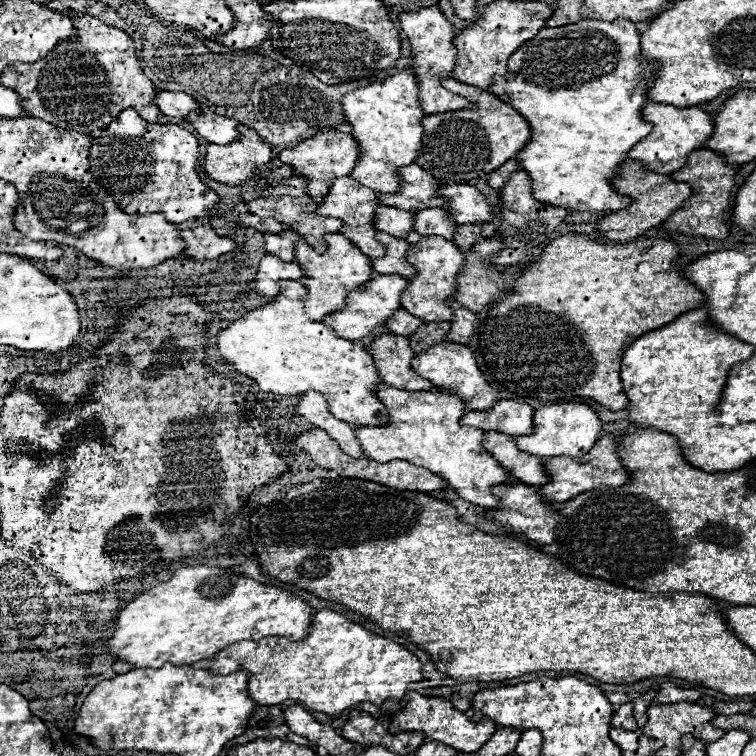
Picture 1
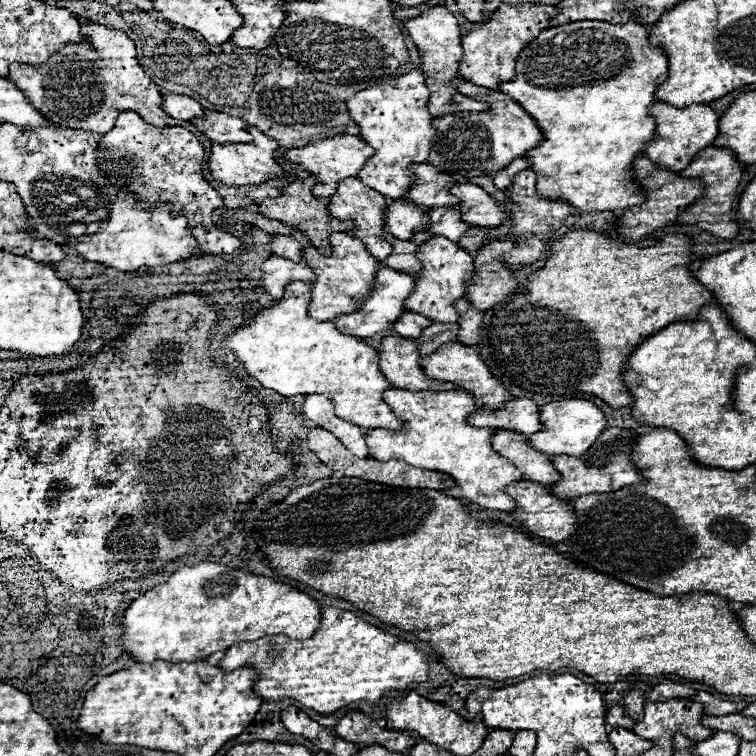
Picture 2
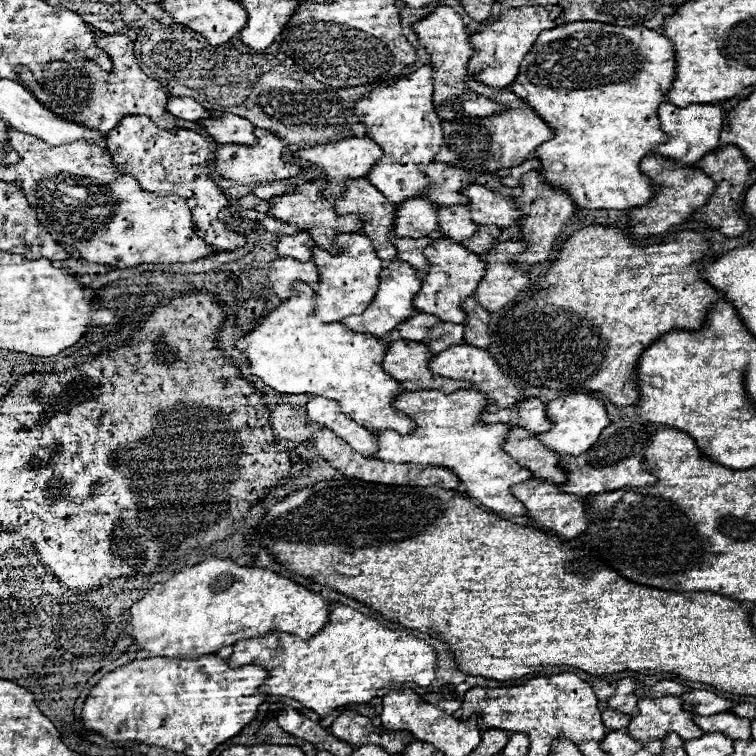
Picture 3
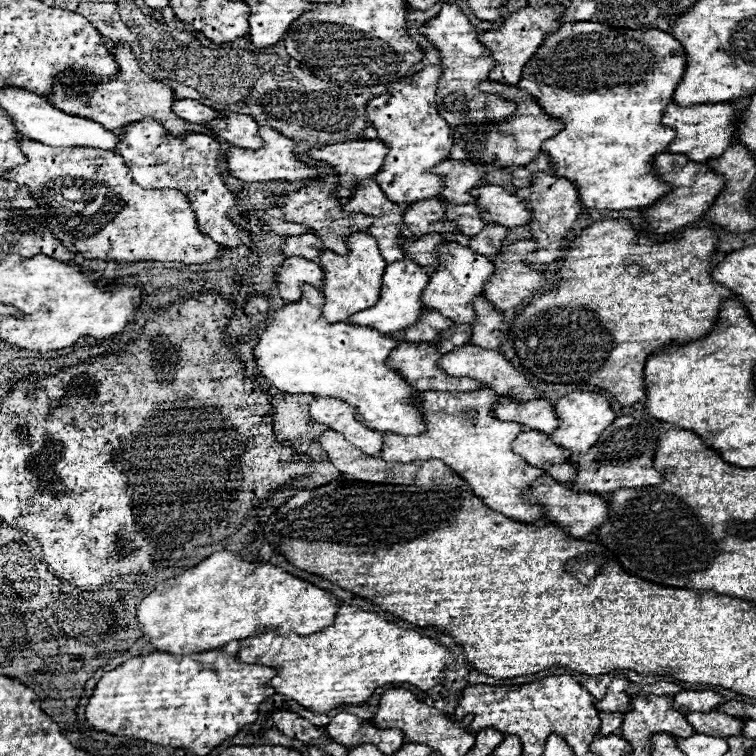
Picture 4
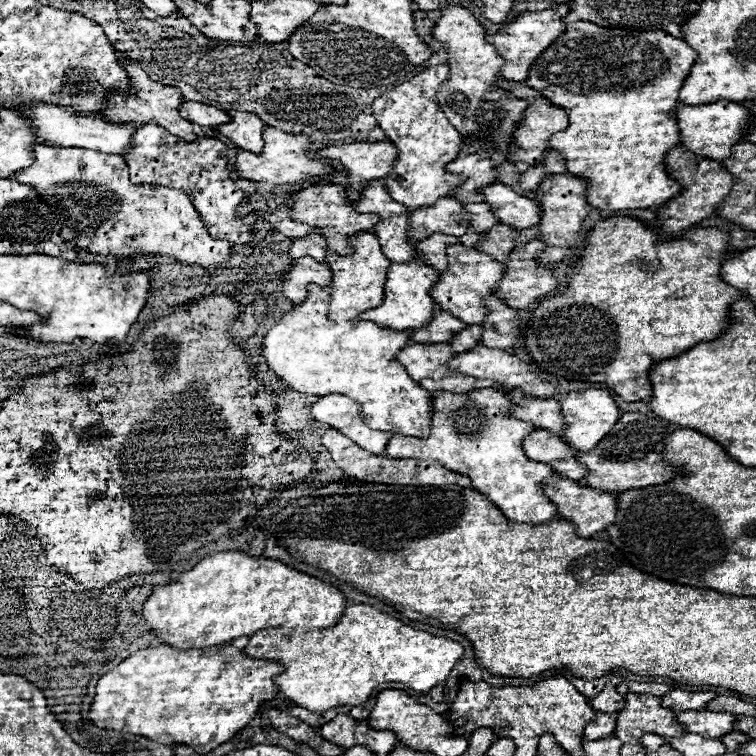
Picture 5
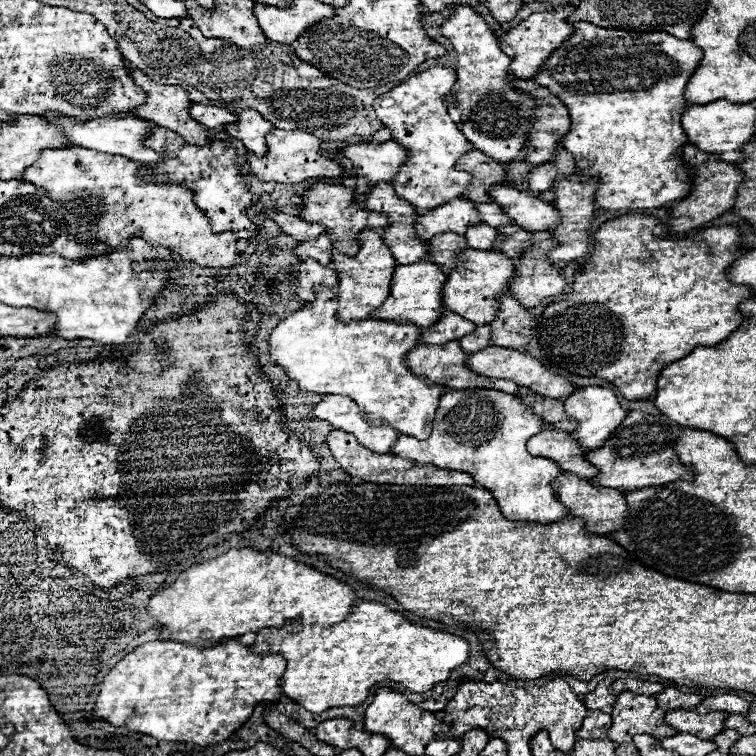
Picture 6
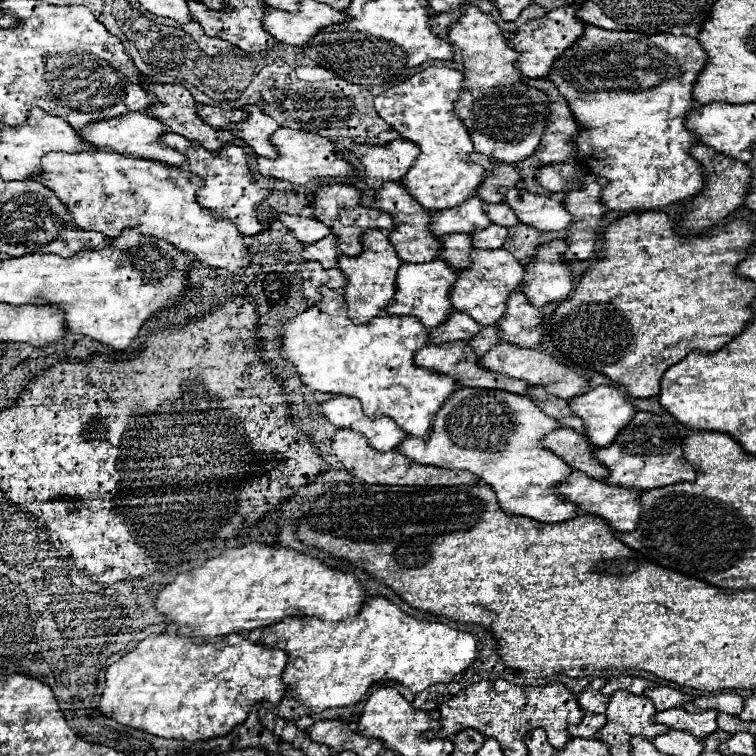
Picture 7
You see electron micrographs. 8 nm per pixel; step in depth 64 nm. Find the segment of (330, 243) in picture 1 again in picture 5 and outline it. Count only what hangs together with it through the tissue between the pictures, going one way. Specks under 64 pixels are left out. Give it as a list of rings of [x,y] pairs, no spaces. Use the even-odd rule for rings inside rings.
[[[358,232],[356,236],[352,236],[352,248],[354,248],[352,256],[338,256],[334,252],[328,252],[324,260],[332,270],[332,284],[328,288],[330,292],[328,318],[334,322],[354,320],[358,314],[376,308],[384,296],[384,282],[390,260],[382,254],[378,238],[372,232]]]

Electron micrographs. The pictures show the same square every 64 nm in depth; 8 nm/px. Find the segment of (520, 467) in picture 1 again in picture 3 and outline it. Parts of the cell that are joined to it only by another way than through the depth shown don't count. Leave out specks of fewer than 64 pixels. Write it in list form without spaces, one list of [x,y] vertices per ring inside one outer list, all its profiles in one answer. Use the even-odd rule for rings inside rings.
[[[516,428],[516,430],[508,432],[502,448],[516,462],[524,464],[524,468],[528,468],[534,478],[546,480],[552,484],[566,482],[566,472],[558,468],[558,454],[544,448],[536,440],[536,434]]]

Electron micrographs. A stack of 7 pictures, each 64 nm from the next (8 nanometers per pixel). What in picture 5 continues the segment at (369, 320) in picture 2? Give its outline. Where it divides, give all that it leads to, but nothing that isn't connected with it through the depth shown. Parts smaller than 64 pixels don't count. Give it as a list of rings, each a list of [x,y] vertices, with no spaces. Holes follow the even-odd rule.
[[[420,262],[390,264],[382,304],[376,306],[374,310],[360,314],[356,320],[370,320],[370,322],[378,324],[380,328],[392,328],[392,330],[416,330],[416,328],[424,326],[436,310],[430,290],[432,290],[434,282],[438,280],[438,276],[440,276],[438,272],[434,272],[432,268],[428,268],[426,264],[420,264]]]

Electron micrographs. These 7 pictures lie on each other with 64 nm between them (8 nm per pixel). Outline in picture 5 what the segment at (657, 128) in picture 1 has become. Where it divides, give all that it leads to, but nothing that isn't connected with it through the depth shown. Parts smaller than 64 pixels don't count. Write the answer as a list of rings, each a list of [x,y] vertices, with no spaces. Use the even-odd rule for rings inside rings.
[[[714,102],[714,104],[702,104],[702,106],[678,104],[672,118],[678,122],[678,128],[680,128],[680,146],[688,148],[690,152],[702,158],[726,160],[730,158],[730,148],[738,144],[740,138],[744,138],[752,116],[748,108],[736,102]]]

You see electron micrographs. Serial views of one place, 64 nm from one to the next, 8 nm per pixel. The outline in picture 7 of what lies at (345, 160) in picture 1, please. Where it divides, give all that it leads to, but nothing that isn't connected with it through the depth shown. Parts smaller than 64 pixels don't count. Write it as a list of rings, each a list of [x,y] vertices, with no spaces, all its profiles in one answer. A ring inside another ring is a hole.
[[[392,140],[384,146],[378,144],[352,144],[350,152],[364,166],[368,178],[376,182],[400,180],[418,158],[418,146],[406,140]]]

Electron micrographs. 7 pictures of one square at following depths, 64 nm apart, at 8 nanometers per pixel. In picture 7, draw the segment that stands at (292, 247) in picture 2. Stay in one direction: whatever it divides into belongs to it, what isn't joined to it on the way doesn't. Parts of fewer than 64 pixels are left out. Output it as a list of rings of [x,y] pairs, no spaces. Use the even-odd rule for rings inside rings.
[[[328,234],[326,238],[306,244],[302,250],[304,260],[316,260],[324,268],[336,268],[338,266],[338,250],[336,250],[336,236]]]

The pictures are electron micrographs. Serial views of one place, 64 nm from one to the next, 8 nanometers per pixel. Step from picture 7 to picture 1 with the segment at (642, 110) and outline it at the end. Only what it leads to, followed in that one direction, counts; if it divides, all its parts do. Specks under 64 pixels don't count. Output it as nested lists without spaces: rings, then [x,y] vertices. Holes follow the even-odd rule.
[[[580,20],[568,26],[542,28],[528,44],[522,44],[512,54],[508,72],[496,76],[492,88],[486,90],[518,110],[530,126],[532,136],[524,150],[518,152],[516,162],[532,178],[532,194],[536,200],[576,212],[612,212],[632,202],[628,196],[614,192],[608,178],[632,146],[652,130],[652,124],[646,124],[640,116],[642,104],[648,100],[646,90],[652,76],[654,68],[642,60],[640,32],[628,20]]]

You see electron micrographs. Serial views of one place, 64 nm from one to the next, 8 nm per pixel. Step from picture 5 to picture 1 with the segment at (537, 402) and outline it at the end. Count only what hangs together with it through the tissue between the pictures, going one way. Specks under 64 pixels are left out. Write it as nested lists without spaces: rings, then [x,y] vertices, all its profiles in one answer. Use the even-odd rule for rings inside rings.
[[[500,400],[488,412],[466,412],[460,418],[462,426],[476,426],[486,432],[500,432],[506,436],[526,436],[532,432],[534,410],[516,400]]]

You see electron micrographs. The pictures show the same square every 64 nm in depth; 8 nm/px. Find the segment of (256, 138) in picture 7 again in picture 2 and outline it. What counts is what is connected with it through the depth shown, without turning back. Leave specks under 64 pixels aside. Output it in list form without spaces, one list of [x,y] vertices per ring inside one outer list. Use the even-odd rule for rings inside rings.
[[[206,110],[202,118],[192,118],[192,124],[212,142],[252,142],[252,136],[244,130],[244,122],[236,116],[220,114],[214,110]]]

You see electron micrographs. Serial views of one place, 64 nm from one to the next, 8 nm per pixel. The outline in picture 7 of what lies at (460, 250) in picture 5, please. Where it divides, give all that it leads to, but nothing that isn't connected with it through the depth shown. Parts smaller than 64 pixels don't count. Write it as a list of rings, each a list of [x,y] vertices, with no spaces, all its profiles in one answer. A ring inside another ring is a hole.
[[[502,248],[472,250],[470,266],[458,272],[460,276],[456,276],[456,284],[452,284],[452,308],[468,314],[482,326],[494,326],[502,318],[506,310],[506,298],[520,288],[524,278],[524,266]]]

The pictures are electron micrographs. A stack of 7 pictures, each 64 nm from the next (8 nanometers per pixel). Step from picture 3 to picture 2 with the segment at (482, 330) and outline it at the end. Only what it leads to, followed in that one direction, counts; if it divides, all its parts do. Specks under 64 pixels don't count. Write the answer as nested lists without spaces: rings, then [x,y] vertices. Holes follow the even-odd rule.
[[[458,300],[456,302],[456,312],[460,316],[458,320],[458,326],[460,326],[460,336],[458,336],[458,342],[460,344],[466,344],[466,346],[472,346],[472,344],[478,344],[480,342],[480,334],[482,334],[482,312],[474,310],[470,302],[466,300]]]

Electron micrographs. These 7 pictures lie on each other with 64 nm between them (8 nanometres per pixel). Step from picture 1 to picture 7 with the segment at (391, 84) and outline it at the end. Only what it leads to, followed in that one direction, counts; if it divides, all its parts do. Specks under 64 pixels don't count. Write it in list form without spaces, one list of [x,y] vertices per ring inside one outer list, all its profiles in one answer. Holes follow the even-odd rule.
[[[432,66],[374,98],[378,116],[390,124],[402,140],[414,142],[420,148],[416,164],[408,170],[404,180],[400,180],[400,186],[426,210],[444,210],[462,204],[472,198],[486,176],[482,166],[466,162],[466,156],[474,150],[464,124],[454,116],[454,102],[460,96],[460,86],[462,74],[458,70]]]

